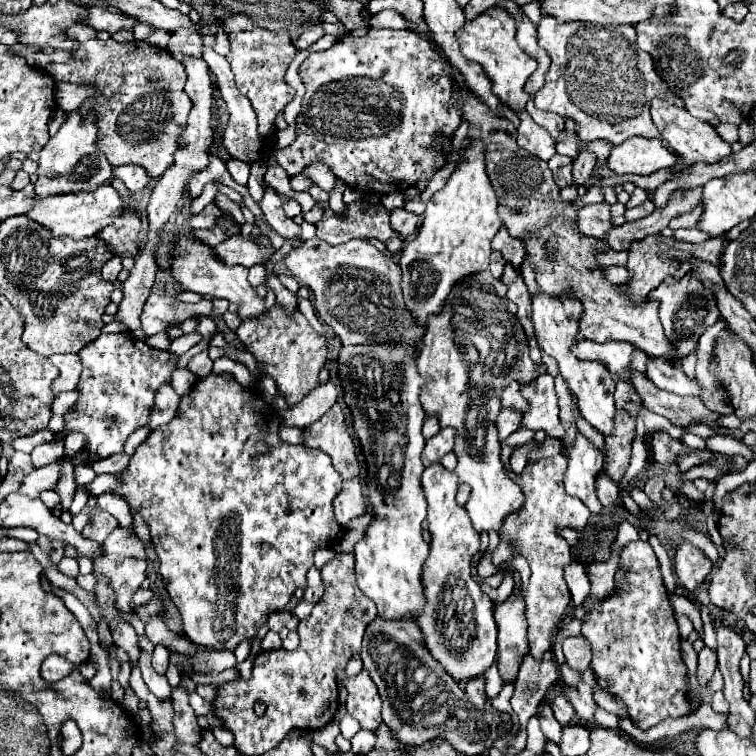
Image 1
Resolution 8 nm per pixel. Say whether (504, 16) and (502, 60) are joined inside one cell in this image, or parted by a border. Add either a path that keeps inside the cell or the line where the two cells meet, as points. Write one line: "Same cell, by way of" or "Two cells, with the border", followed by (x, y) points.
Same cell, by way of (510, 34)

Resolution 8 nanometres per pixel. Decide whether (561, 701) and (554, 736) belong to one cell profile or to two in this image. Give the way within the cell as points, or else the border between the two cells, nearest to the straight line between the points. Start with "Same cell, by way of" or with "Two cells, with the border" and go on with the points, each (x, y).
Two cells, with the border (549, 701), (554, 717), (562, 725), (564, 725)

